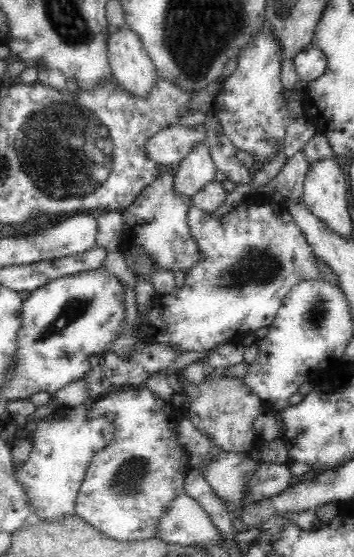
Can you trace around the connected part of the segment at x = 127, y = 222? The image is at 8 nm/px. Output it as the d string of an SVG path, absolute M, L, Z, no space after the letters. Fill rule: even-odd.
M169 170L161 174L157 180L142 190L133 204L122 210L118 249L124 255L127 250L142 246L141 250L149 254L153 267L169 270L172 273L177 271L187 273L193 263L199 260L195 241L191 240L191 233L188 232L187 226L191 200L173 191L173 178L174 173Z

